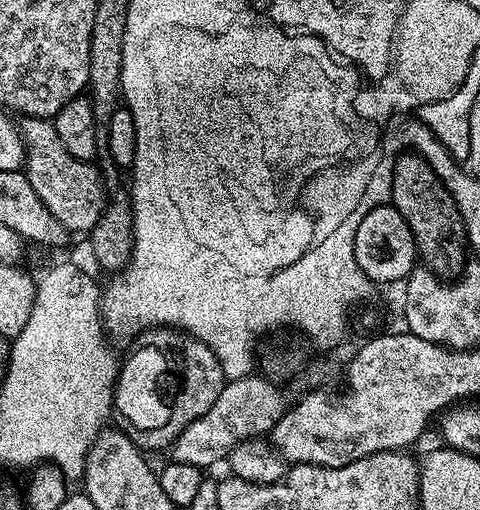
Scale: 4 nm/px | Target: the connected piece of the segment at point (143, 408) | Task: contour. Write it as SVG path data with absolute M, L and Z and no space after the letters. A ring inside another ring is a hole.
M149 328L140 333L136 349L128 356L128 361L121 363L116 378L116 392L112 396L114 420L125 434L134 441L136 447L145 453L153 454L159 448L171 449L172 443L192 422L202 418L210 406L222 394L226 377L214 350L201 340L186 332L174 328Z

